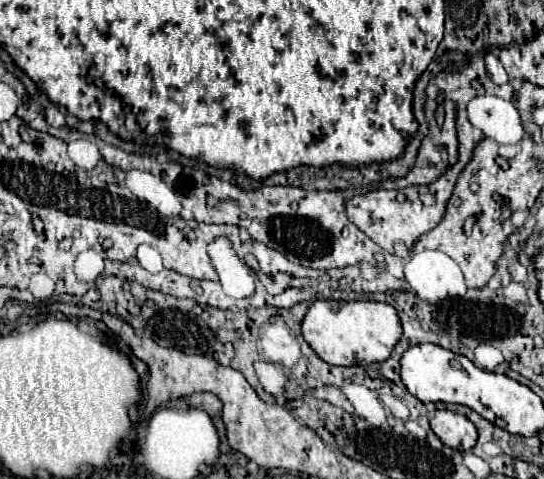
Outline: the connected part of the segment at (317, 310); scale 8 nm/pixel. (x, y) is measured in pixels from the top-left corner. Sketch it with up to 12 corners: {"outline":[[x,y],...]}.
{"outline":[[315,300],[301,334],[331,366],[369,366],[399,340],[395,308]]}

